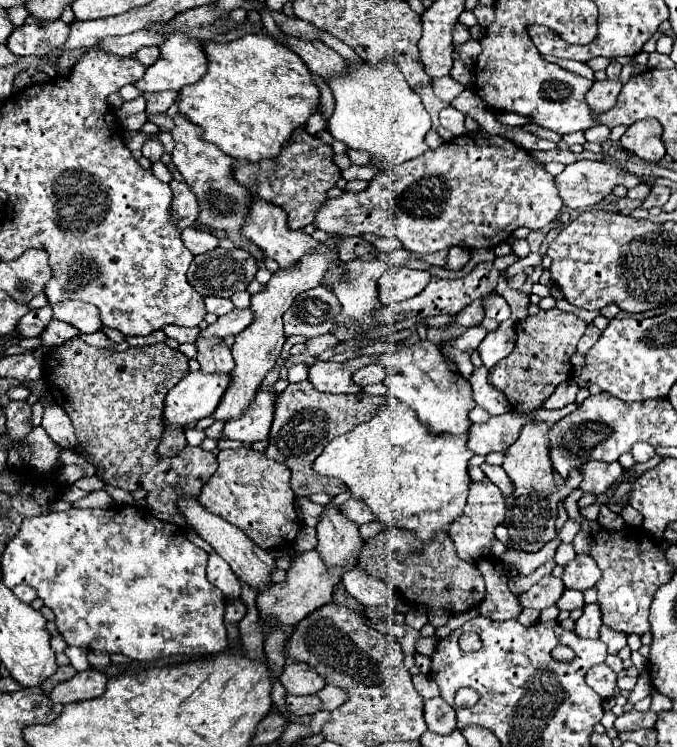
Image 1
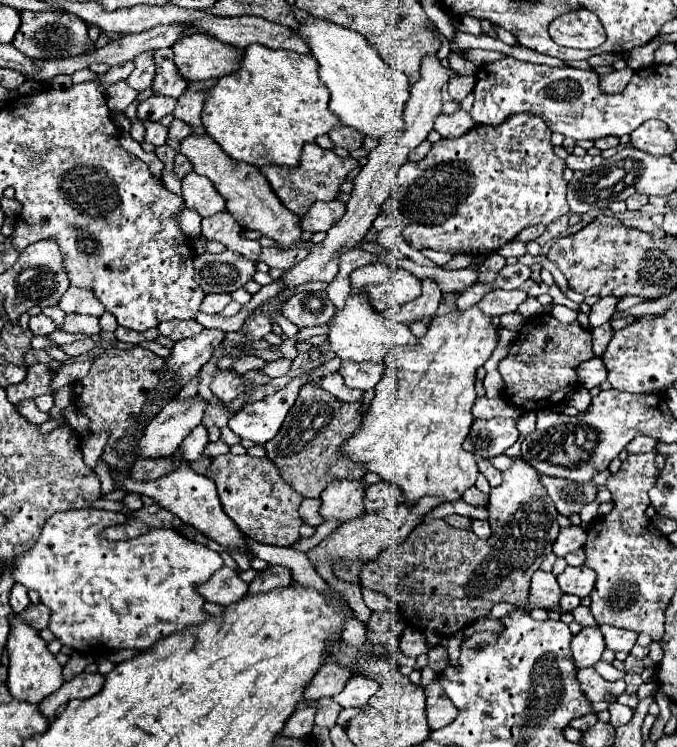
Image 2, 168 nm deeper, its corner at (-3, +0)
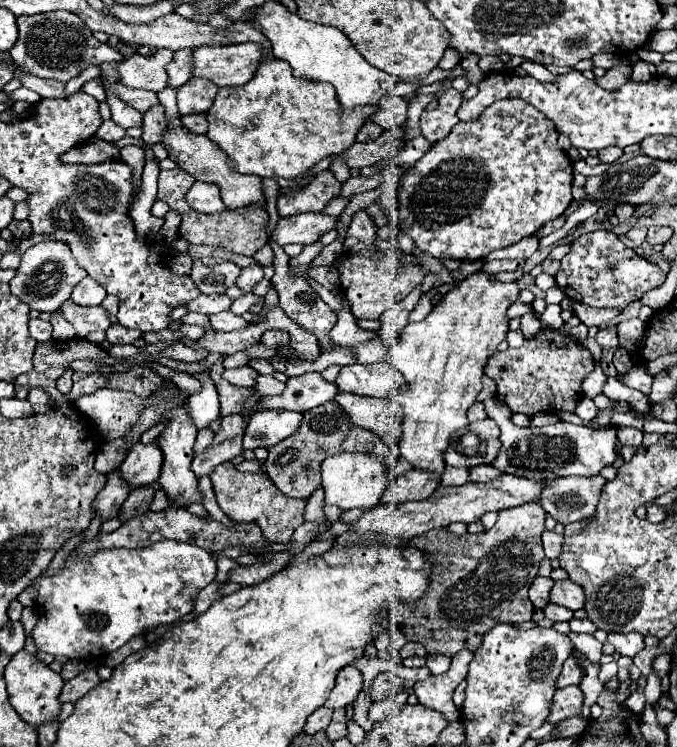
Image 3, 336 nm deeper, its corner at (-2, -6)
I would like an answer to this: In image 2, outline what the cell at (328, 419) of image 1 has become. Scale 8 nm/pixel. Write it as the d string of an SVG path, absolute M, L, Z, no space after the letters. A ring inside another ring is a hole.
M305 384L301 388L301 392L299 392L299 398L297 398L295 406L289 410L289 416L285 418L279 434L265 444L267 458L279 468L279 474L283 476L283 480L295 492L299 492L303 498L319 498L319 494L327 488L327 484L337 480L337 478L359 480L359 478L365 476L365 470L367 470L365 464L359 464L359 462L353 462L353 460L345 460L345 456L341 452L343 442L349 440L359 428L361 428L361 402L345 404L345 402L339 402L335 396L331 396L321 386Z

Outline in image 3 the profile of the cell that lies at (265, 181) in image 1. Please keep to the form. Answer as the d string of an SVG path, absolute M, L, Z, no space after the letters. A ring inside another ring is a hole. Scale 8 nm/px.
M332 170L318 172L308 186L300 190L290 190L278 196L278 214L280 216L294 216L300 212L322 212L326 204L340 196L340 182L334 178Z

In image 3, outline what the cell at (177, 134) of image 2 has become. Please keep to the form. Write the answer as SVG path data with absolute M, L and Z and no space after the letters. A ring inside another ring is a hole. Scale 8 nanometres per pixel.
M194 114L194 116L184 116L180 118L182 128L192 130L194 134L206 134L208 130L208 122L206 122L206 114Z

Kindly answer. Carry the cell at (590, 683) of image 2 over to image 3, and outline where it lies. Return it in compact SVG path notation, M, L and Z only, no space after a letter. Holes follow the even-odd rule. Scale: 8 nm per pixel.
M580 686L558 688L554 702L552 702L552 712L548 716L548 722L560 722L564 718L574 718L576 714L580 714L582 704L584 704L584 694Z

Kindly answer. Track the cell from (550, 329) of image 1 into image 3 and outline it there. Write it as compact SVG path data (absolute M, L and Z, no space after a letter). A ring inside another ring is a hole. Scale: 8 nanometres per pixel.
M538 334L526 340L520 348L496 352L484 374L498 386L498 400L512 412L534 416L538 412L574 412L576 402L582 398L582 380L596 368L592 352L578 342L564 342L562 338L548 338Z

